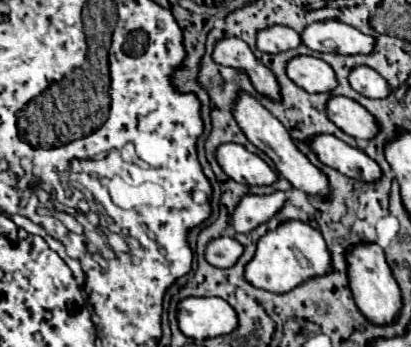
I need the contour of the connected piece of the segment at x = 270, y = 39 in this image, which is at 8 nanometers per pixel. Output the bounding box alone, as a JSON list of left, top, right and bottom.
[258,25,302,53]

